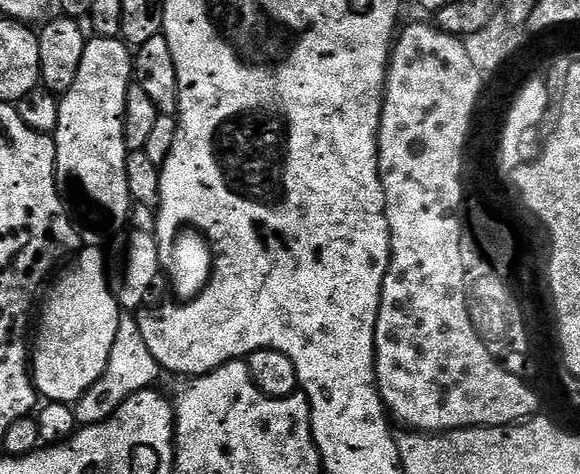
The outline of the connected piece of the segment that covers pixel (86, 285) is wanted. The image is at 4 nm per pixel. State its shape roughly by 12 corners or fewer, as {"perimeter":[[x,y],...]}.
{"perimeter":[[85,245],[49,292],[32,385],[76,403],[106,372],[122,311]]}

